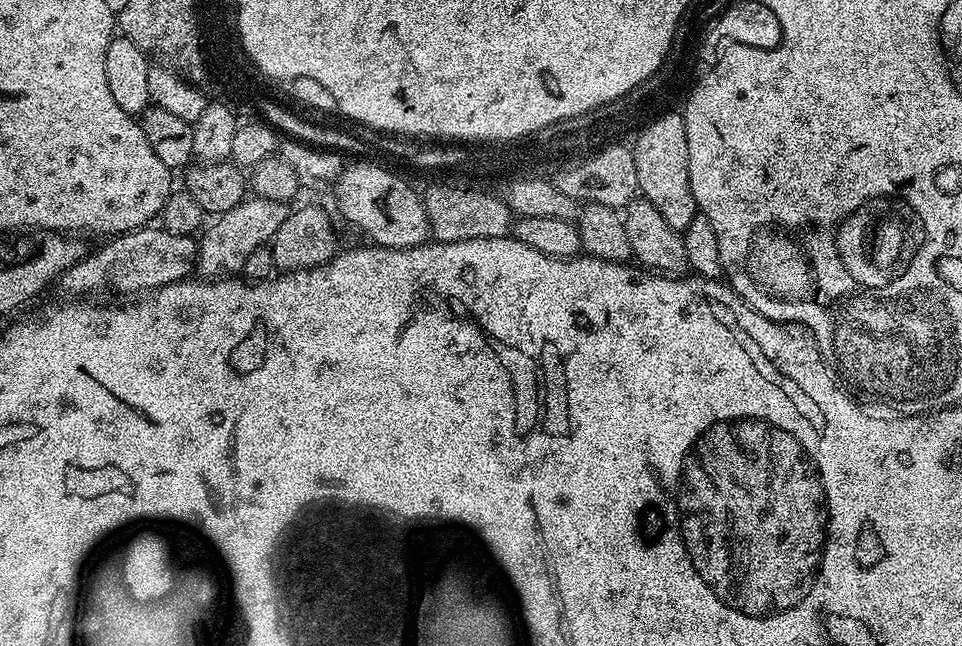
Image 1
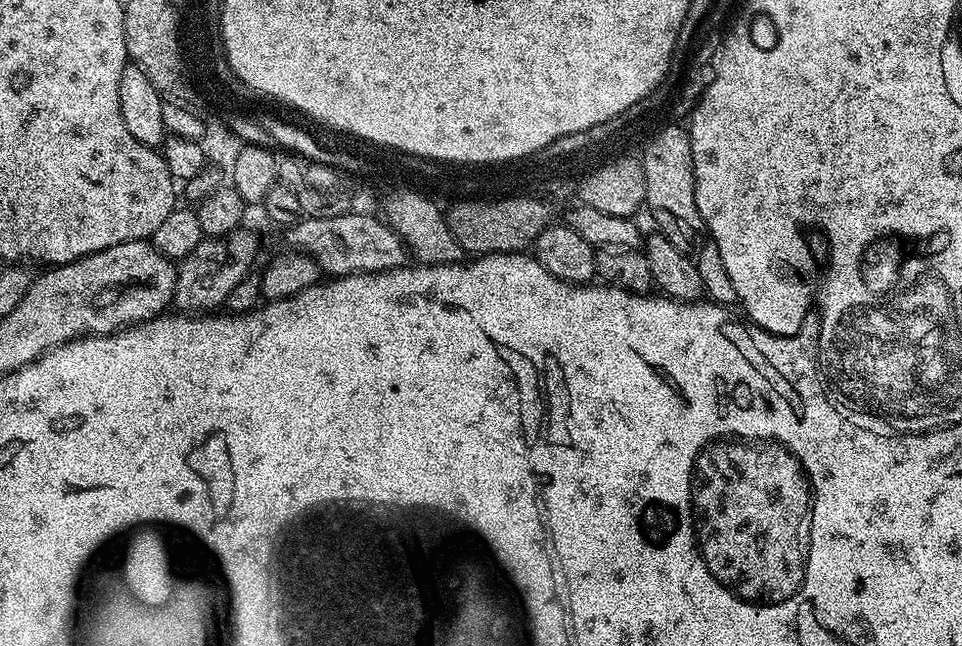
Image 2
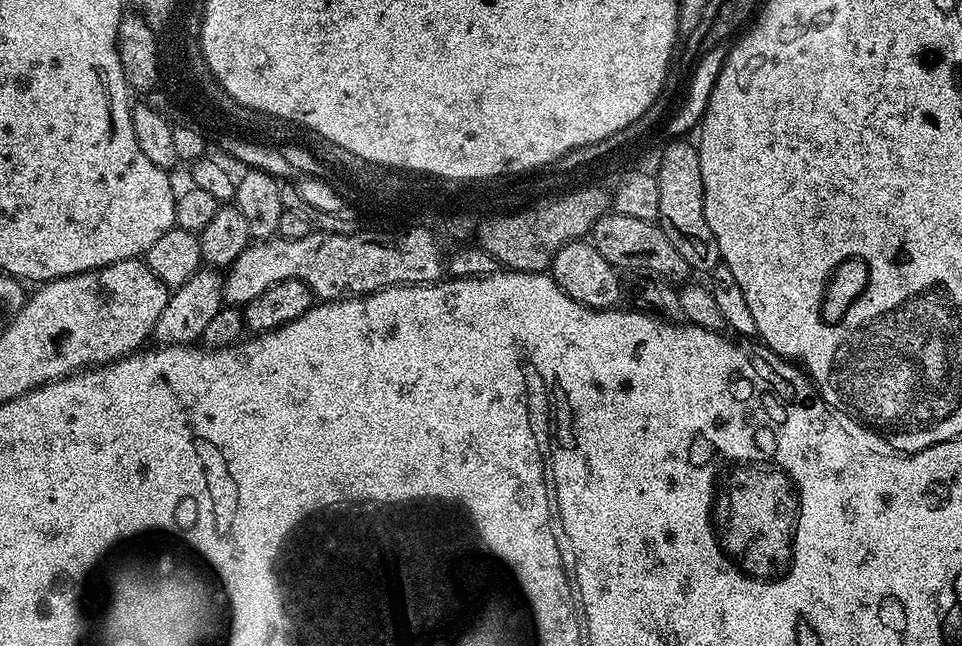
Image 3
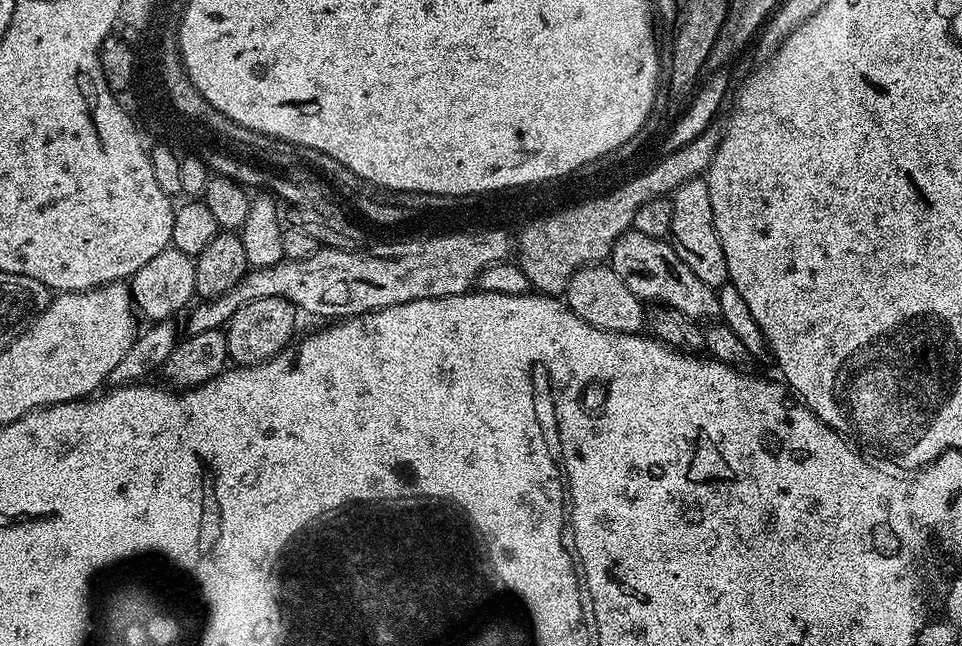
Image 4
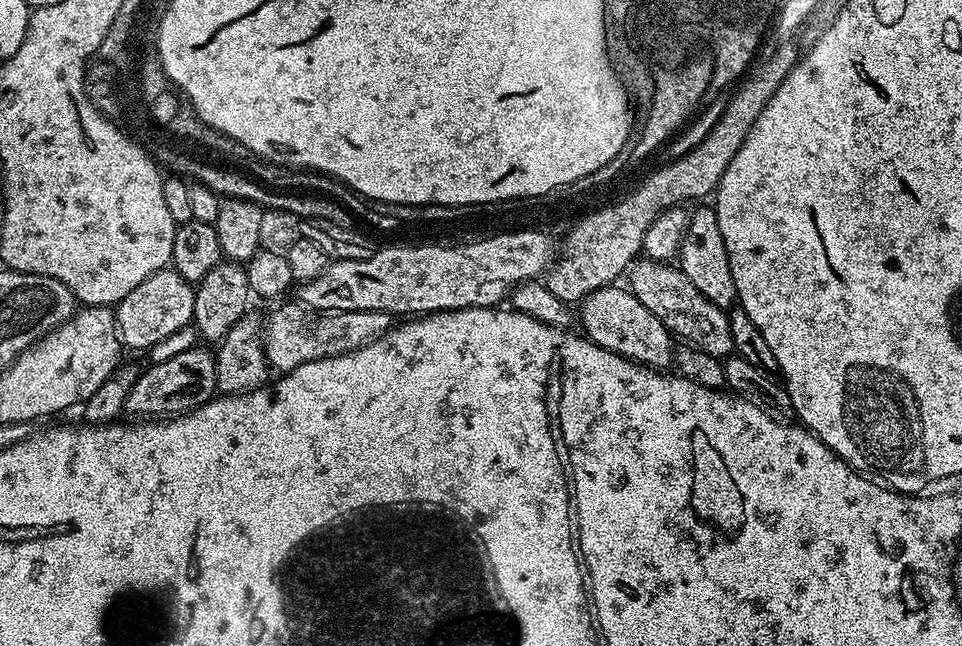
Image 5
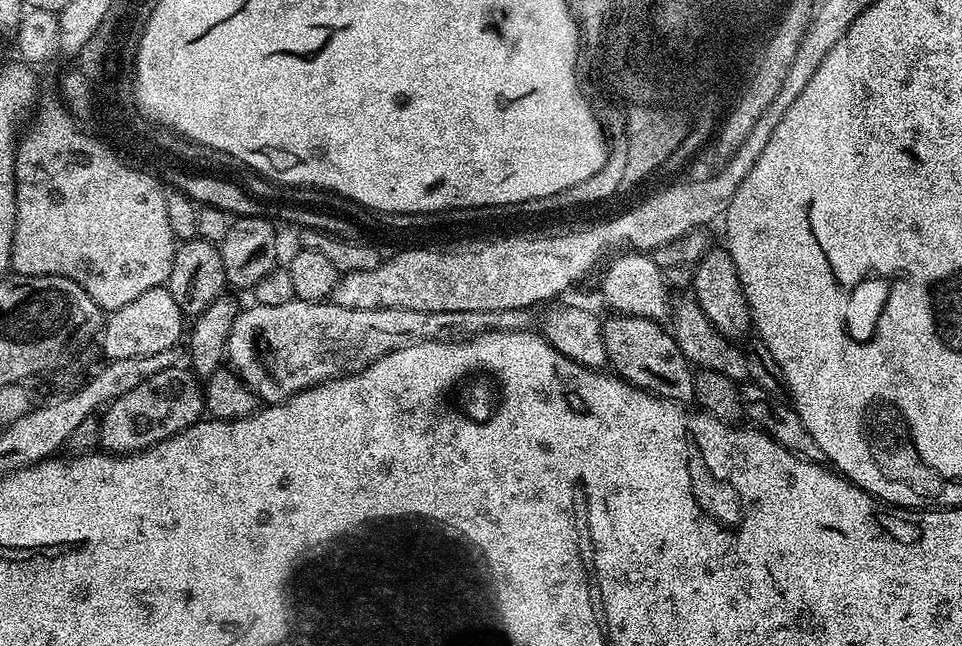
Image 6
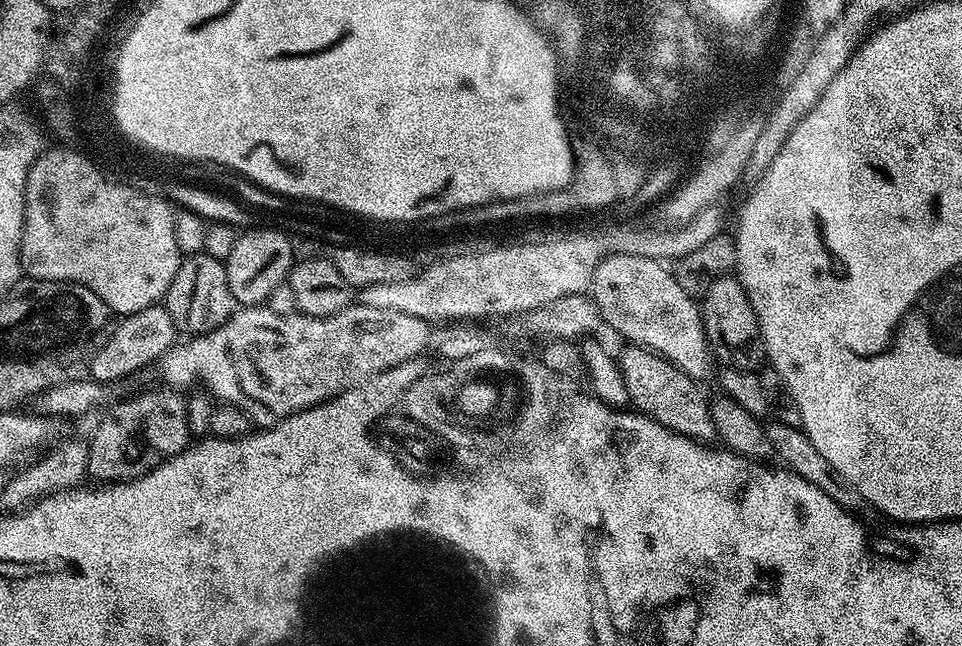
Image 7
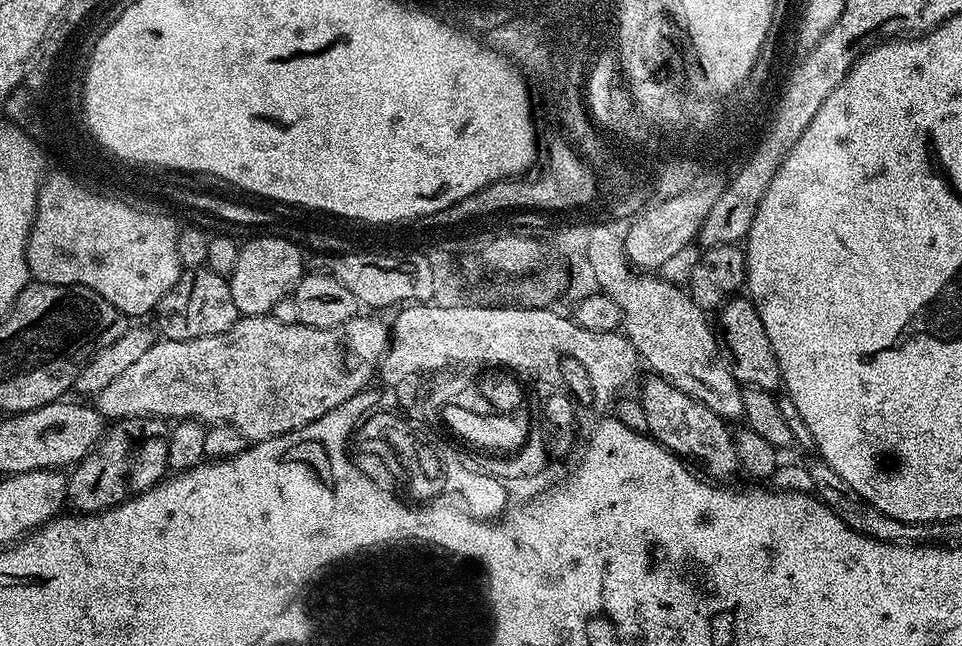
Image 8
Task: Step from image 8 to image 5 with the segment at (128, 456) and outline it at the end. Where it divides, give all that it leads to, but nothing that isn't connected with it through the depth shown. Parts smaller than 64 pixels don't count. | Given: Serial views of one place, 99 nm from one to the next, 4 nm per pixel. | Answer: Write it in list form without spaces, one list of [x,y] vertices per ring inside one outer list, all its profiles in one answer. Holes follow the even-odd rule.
[[[204,346],[186,350],[186,354],[174,354],[166,362],[149,363],[134,382],[124,403],[124,412],[132,418],[171,418],[193,412],[217,395],[216,358]]]

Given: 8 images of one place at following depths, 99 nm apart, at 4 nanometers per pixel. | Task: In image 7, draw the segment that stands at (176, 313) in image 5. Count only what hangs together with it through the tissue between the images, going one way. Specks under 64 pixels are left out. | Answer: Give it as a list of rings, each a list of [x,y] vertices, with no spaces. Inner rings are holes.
[[[153,306],[146,310],[138,310],[134,314],[123,317],[113,327],[110,338],[92,355],[90,376],[101,384],[111,385],[112,380],[124,380],[127,376],[144,368],[147,364],[155,365],[160,357],[177,343],[178,329],[171,320],[164,306]]]

